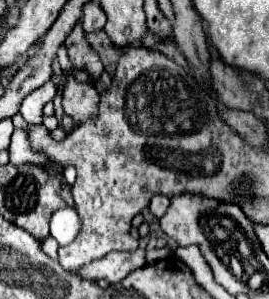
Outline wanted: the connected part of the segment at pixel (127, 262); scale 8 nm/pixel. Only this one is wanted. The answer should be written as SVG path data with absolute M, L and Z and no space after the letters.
M137 249L137 251L111 251L103 259L93 261L91 265L85 265L85 269L79 269L79 275L87 277L91 281L105 279L109 283L119 283L129 273L133 273L135 269L141 269L145 265L147 265L147 259L145 259L143 249Z

